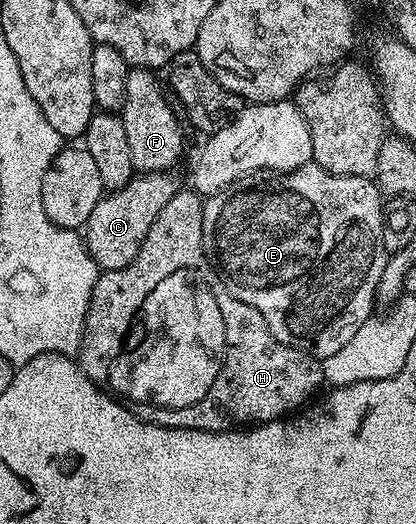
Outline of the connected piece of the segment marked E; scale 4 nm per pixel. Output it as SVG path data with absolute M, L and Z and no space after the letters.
M314 163L290 169L287 173L274 171L260 171L244 175L219 193L206 198L203 203L203 245L207 249L207 258L211 260L219 277L227 284L229 291L237 299L249 303L265 319L269 331L281 343L294 345L310 351L314 356L322 359L334 355L357 335L357 327L365 323L372 316L371 304L376 304L375 288L379 285L381 271L385 271L388 259L387 249L383 246L383 218L385 216L384 198L379 192L379 186L370 177L346 177L325 171L320 165Z

